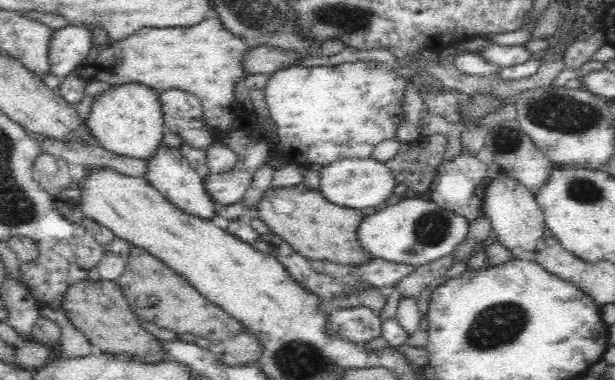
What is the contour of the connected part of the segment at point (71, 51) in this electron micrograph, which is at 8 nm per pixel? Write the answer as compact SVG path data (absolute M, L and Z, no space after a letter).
M69 24L63 28L53 30L51 44L49 44L49 65L51 74L62 78L73 73L81 62L89 58L91 49L91 30L83 24Z

